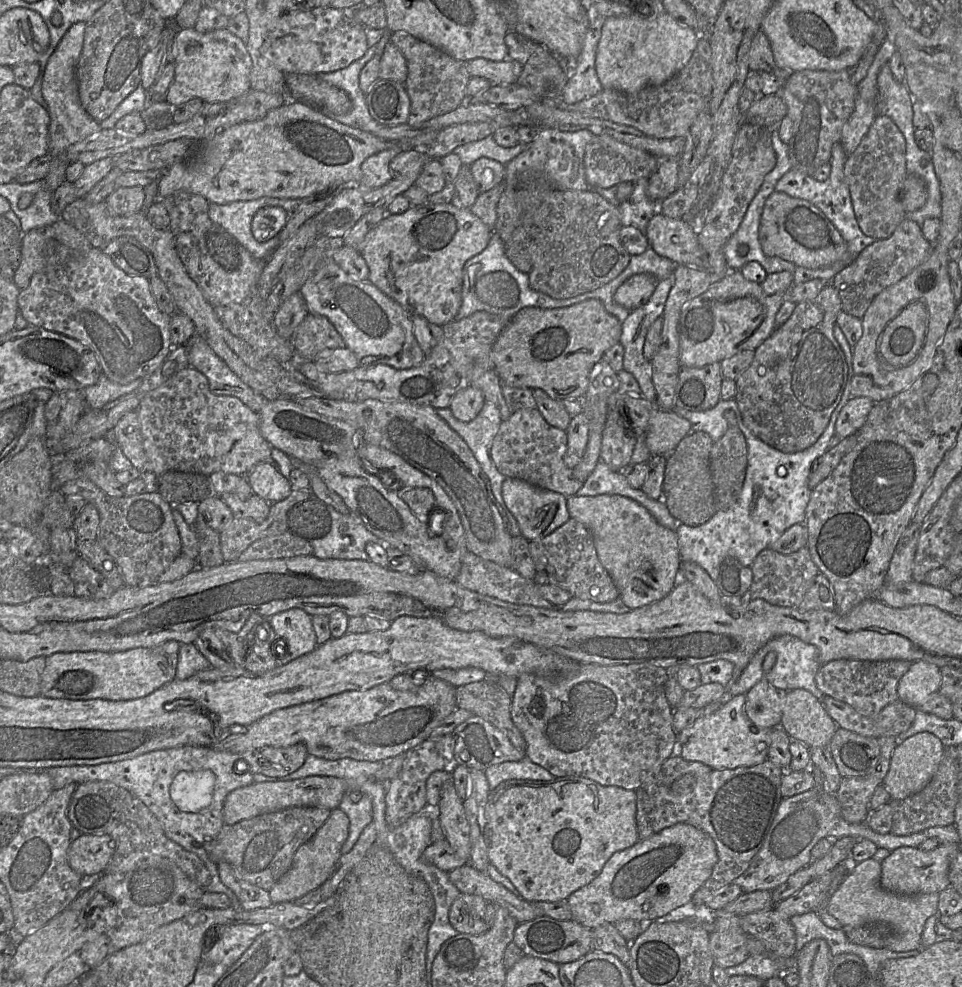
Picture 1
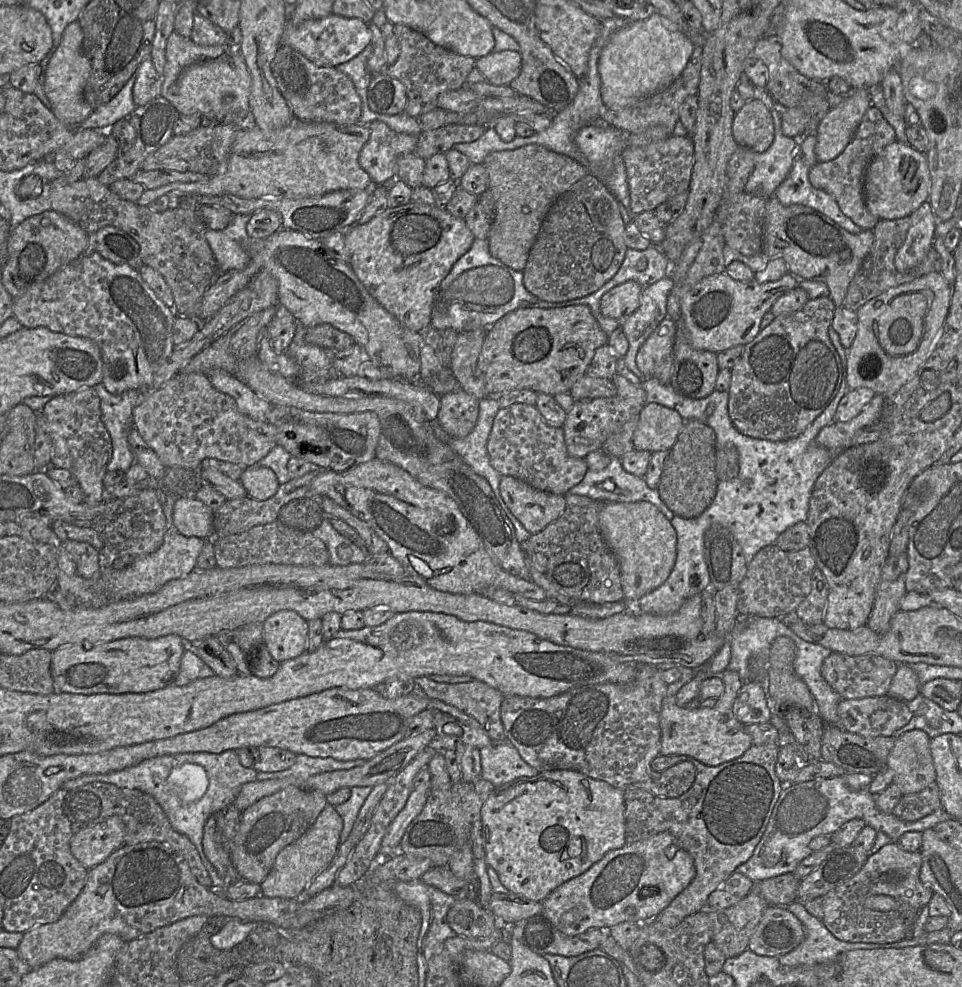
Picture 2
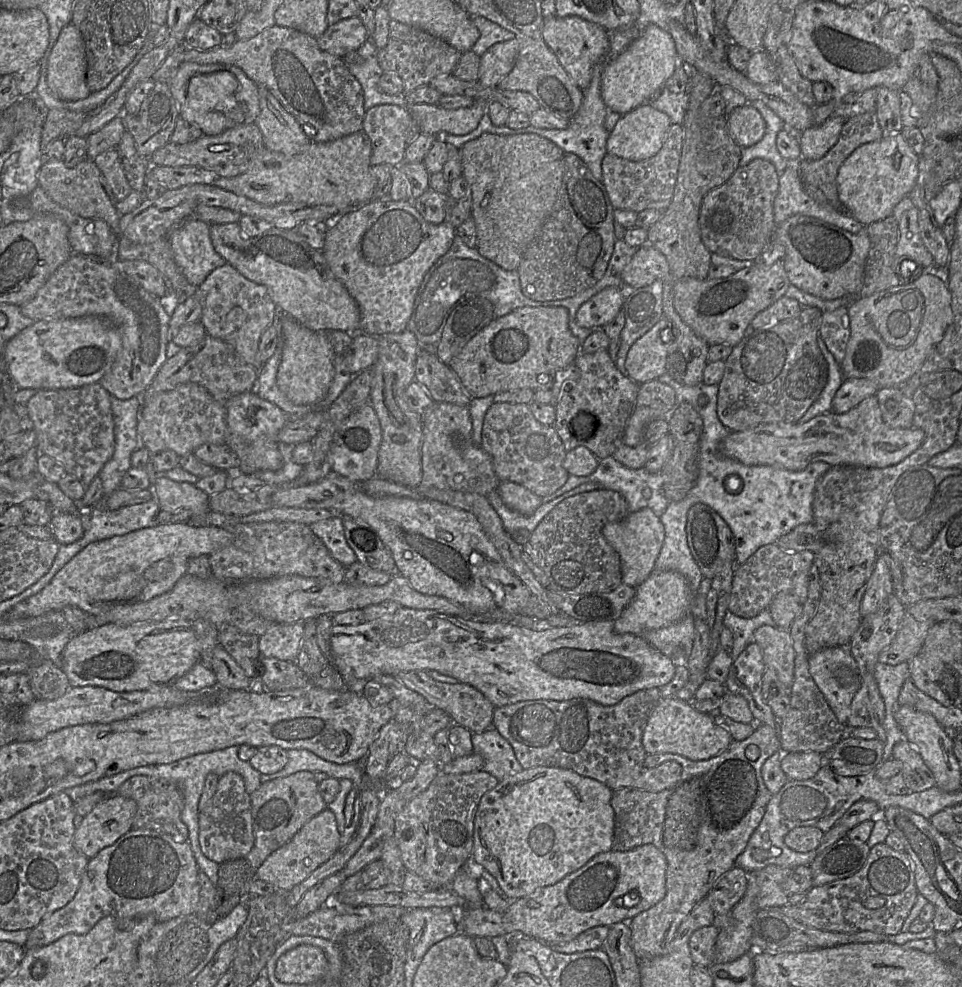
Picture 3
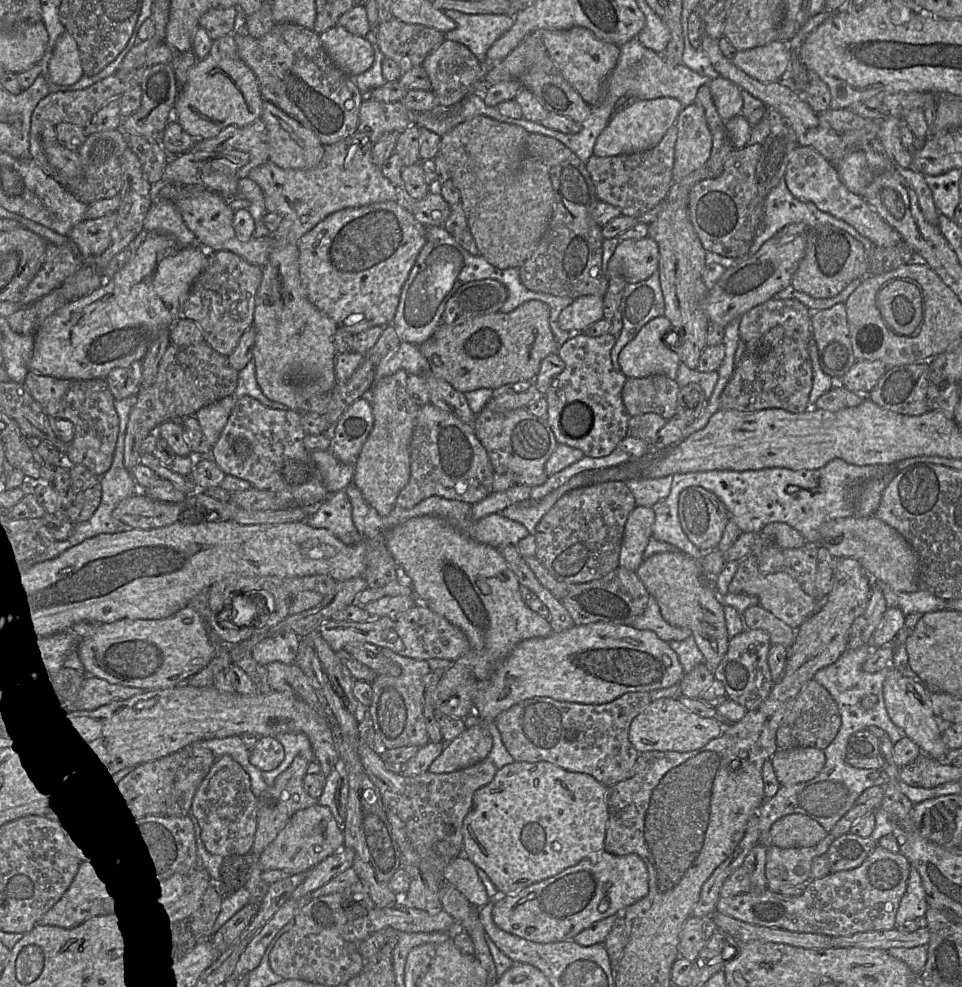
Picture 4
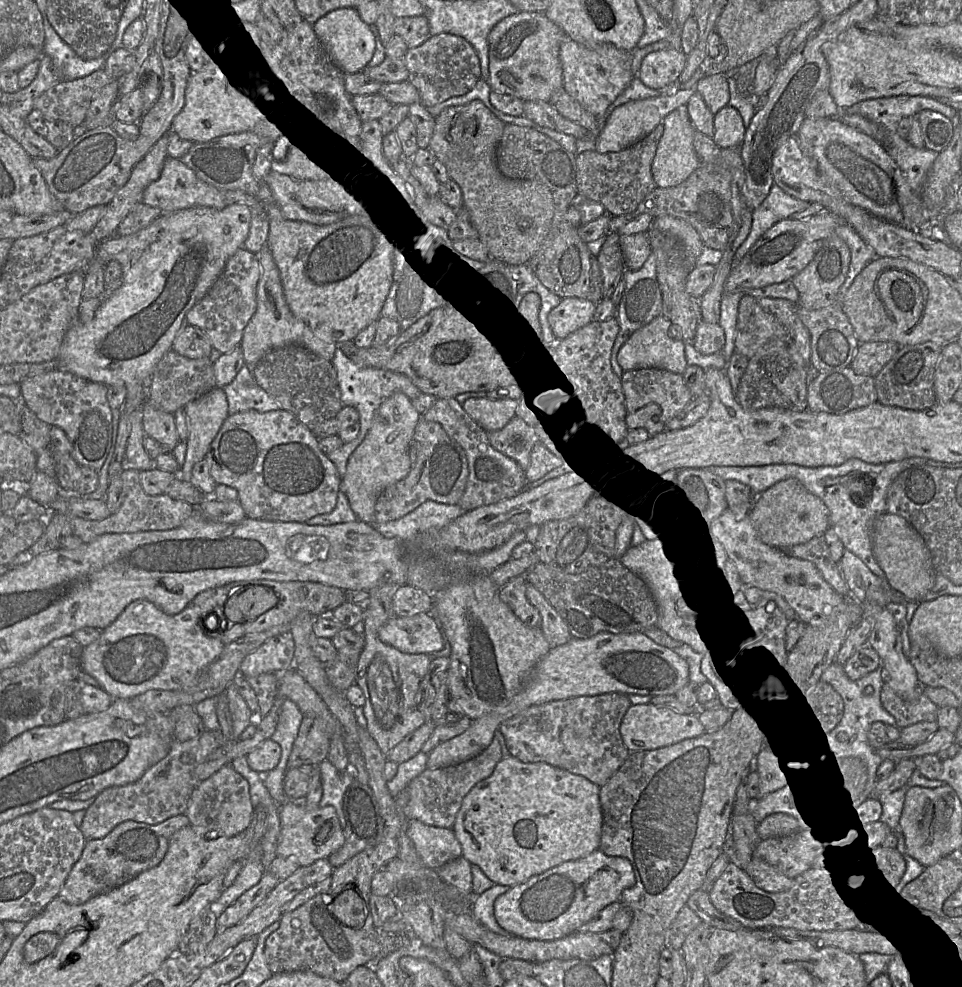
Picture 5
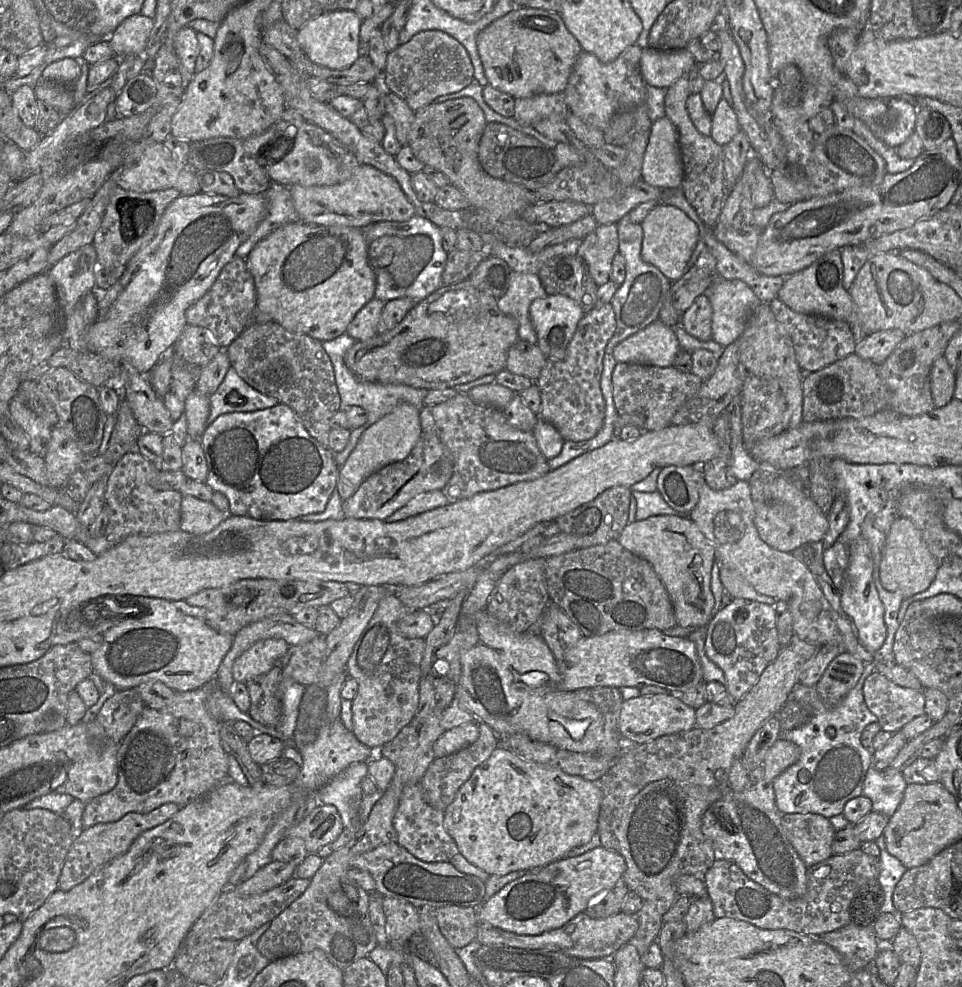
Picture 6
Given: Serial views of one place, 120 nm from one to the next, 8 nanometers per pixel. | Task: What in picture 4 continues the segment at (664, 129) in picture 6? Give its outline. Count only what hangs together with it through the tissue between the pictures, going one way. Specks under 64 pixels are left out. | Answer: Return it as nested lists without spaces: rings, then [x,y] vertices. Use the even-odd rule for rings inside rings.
[[[699,104],[683,108],[674,126],[678,135],[672,173],[674,182],[678,182],[705,165],[711,155],[713,136]]]

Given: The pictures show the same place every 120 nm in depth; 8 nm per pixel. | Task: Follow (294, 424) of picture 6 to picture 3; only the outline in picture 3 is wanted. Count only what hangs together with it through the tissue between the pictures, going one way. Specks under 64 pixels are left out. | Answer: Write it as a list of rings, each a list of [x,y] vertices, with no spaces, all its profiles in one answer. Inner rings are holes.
[[[249,391],[230,397],[225,407],[227,410],[227,441],[226,445],[239,459],[238,472],[246,475],[257,471],[277,471],[283,466],[283,458],[278,449],[277,435],[290,417],[279,407],[260,398]]]

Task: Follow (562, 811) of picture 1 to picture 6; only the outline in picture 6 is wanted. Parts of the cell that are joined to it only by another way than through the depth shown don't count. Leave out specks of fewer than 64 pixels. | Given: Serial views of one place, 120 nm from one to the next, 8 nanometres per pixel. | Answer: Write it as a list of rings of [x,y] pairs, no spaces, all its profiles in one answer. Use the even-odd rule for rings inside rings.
[[[497,747],[487,760],[474,769],[469,779],[459,788],[455,799],[443,812],[443,822],[446,831],[455,841],[459,853],[468,862],[489,875],[503,876],[513,871],[542,868],[565,858],[571,849],[588,843],[598,829],[601,801],[602,790],[597,782],[586,780],[581,776],[567,774],[558,766],[542,765],[534,761],[524,760],[510,750]]]

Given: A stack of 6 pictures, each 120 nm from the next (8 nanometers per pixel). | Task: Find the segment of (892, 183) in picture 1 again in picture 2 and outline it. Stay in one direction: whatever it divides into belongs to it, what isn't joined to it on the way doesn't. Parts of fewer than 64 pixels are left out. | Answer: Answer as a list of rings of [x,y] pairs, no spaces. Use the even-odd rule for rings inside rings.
[[[871,106],[865,112],[853,138],[836,158],[827,162],[817,162],[809,170],[809,180],[818,189],[832,195],[841,211],[863,230],[873,230],[880,221],[866,207],[864,197],[864,176],[869,163],[888,145],[897,141],[894,128],[882,112]]]

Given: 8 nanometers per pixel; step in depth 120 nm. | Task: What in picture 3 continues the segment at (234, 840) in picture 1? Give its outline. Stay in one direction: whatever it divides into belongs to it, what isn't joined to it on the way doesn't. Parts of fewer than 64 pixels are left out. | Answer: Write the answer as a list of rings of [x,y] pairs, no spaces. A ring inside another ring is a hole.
[[[299,771],[262,783],[250,794],[254,845],[245,858],[255,870],[271,853],[287,843],[308,820],[327,808],[319,793],[318,782],[314,773]]]

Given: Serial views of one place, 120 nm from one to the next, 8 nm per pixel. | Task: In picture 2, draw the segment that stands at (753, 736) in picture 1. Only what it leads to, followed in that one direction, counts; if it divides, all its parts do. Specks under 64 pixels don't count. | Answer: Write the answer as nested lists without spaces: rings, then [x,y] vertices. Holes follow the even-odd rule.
[[[725,670],[720,675],[725,684],[724,694],[718,699],[713,708],[684,709],[679,707],[676,697],[665,697],[660,713],[661,753],[662,756],[686,755],[691,756],[707,766],[718,766],[741,757],[752,745],[752,737],[734,715],[734,703],[744,685],[743,679],[735,671]]]

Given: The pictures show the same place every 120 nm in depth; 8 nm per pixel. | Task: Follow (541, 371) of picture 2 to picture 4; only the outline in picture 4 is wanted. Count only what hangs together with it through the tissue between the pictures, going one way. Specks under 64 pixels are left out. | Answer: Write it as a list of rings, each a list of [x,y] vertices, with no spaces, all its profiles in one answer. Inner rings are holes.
[[[530,300],[510,313],[487,314],[460,325],[441,323],[435,333],[419,346],[419,349],[428,361],[430,372],[462,393],[481,388],[494,390],[520,381],[532,382],[539,372],[541,361],[550,354],[557,354],[560,347],[550,328],[549,317],[550,308],[546,303]]]

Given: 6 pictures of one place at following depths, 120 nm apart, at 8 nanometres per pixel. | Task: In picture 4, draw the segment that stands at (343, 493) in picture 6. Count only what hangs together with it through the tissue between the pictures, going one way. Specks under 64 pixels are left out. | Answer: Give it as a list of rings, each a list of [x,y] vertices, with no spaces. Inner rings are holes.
[[[399,370],[382,378],[366,397],[373,411],[374,424],[354,464],[352,483],[381,516],[387,516],[394,510],[397,496],[411,476],[410,442],[420,407],[407,392],[408,376],[404,370]]]

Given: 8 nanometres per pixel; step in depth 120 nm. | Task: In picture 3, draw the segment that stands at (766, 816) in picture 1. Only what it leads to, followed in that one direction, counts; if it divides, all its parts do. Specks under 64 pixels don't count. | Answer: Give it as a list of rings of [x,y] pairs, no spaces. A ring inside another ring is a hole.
[[[756,724],[755,731],[748,738],[734,740],[726,750],[707,760],[695,761],[671,753],[647,754],[644,764],[648,768],[657,767],[667,761],[675,761],[681,765],[679,782],[669,789],[661,792],[648,792],[634,787],[612,790],[611,805],[615,812],[612,850],[628,851],[652,844],[665,855],[667,861],[665,897],[629,921],[631,946],[639,961],[666,952],[686,917],[710,894],[719,879],[736,866],[738,856],[746,849],[773,796],[764,783],[762,767],[778,751],[781,751],[781,743],[776,728],[767,724]]]

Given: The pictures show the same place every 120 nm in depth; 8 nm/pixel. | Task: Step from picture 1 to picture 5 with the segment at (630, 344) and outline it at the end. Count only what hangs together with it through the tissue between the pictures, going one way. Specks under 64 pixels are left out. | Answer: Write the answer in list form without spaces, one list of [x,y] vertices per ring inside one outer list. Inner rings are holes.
[[[651,253],[643,266],[636,271],[626,269],[624,272],[625,290],[617,307],[619,331],[611,351],[610,363],[615,375],[621,376],[624,372],[617,362],[617,354],[620,348],[637,330],[643,328],[655,318],[662,315],[662,293],[657,279],[657,259]]]

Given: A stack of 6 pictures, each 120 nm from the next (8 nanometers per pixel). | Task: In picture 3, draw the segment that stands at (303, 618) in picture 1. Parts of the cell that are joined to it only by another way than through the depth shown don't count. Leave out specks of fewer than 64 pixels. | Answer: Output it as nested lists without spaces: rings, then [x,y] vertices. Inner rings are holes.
[[[304,623],[274,624],[259,638],[261,657],[295,662],[304,637]]]

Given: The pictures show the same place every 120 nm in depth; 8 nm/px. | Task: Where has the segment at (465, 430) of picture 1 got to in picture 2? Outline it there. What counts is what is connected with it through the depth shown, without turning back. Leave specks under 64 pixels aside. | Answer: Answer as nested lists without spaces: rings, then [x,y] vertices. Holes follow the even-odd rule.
[[[497,397],[479,400],[479,415],[473,431],[465,438],[451,439],[448,444],[476,474],[488,481],[499,506],[504,511],[509,508],[500,494],[499,487],[503,476],[492,466],[487,451],[488,438],[499,410]]]

